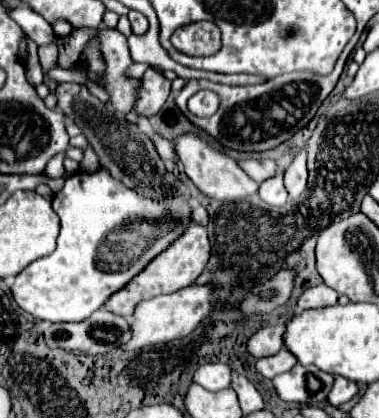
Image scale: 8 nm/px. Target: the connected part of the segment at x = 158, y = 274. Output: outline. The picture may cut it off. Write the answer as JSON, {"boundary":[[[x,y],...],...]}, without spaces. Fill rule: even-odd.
{"boundary":[[[191,223],[191,227],[185,231],[185,235],[181,235],[167,251],[163,251],[163,255],[153,259],[153,263],[149,263],[129,283],[129,287],[123,287],[123,291],[117,291],[103,307],[107,307],[111,313],[117,313],[117,315],[123,315],[125,319],[129,319],[139,301],[151,299],[151,297],[157,297],[163,293],[175,293],[175,291],[195,283],[195,279],[203,273],[203,269],[209,261],[209,255],[211,255],[211,243],[209,243],[207,229],[197,223]]]}

